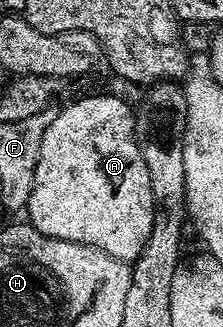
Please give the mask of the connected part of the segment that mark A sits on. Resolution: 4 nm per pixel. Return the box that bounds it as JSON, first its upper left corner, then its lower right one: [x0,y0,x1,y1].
[26,95,155,264]

